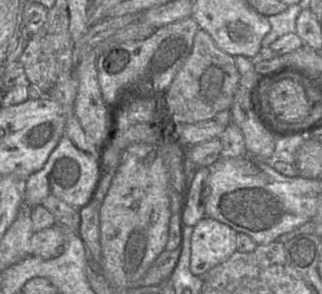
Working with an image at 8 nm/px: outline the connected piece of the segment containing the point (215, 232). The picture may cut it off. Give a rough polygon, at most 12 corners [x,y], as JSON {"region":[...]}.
{"region":[[203,217],[191,235],[190,271],[229,259],[237,233]]}

